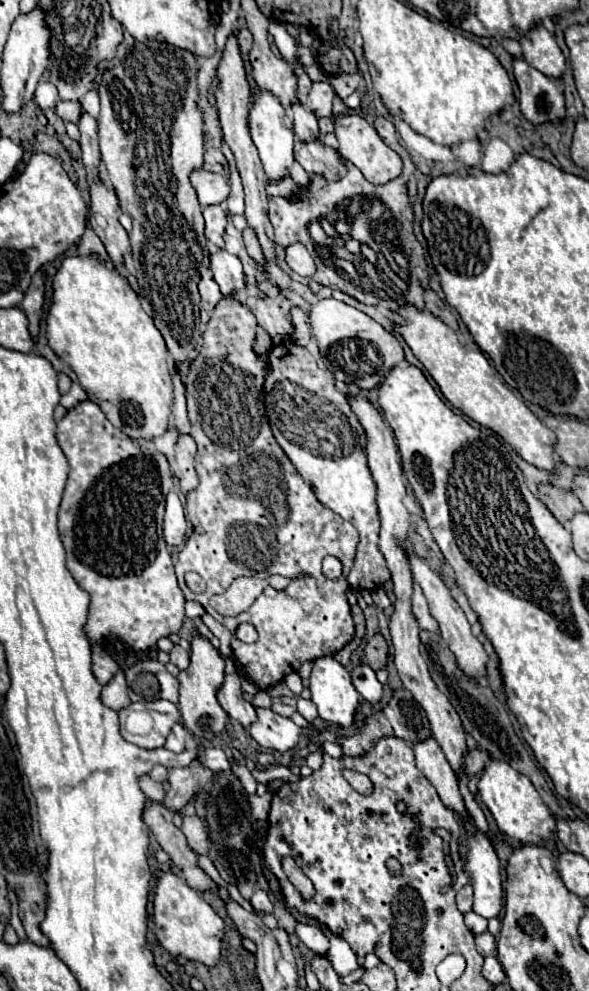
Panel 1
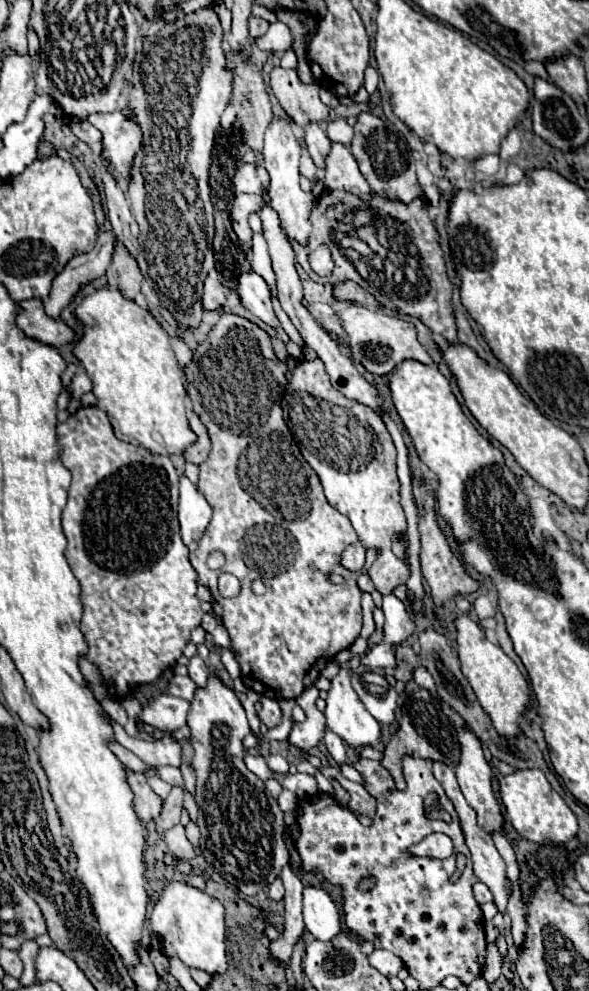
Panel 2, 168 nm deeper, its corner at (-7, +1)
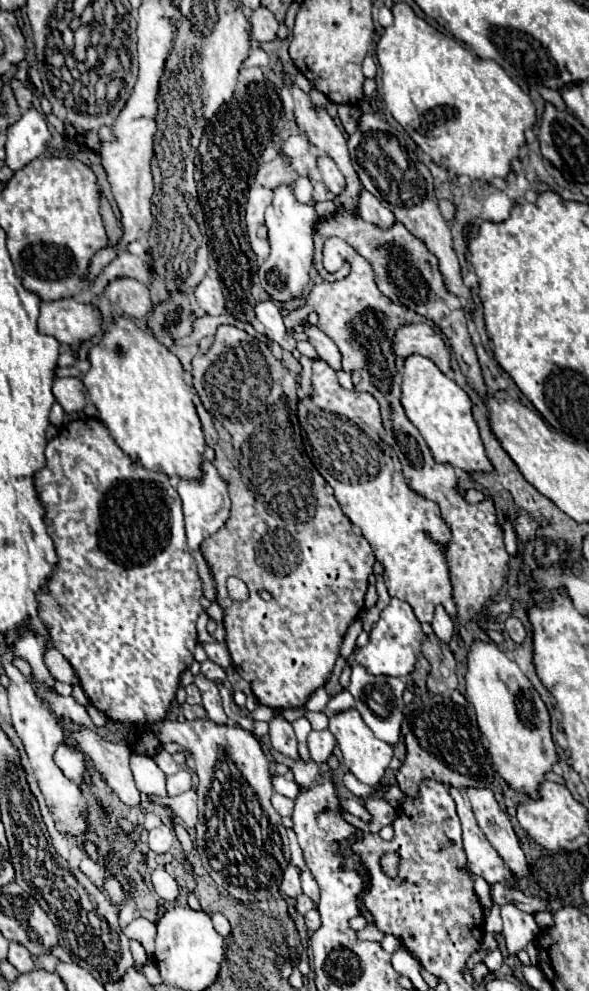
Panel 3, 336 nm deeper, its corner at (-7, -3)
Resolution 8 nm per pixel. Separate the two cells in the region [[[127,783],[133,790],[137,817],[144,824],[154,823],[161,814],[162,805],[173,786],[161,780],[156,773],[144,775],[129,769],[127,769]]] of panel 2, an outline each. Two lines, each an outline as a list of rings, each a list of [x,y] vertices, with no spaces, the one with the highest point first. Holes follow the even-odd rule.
[[[127,769],[127,783],[133,790],[133,803],[135,811],[137,811],[137,817],[144,824],[154,823],[161,814],[164,801],[150,788],[144,774],[138,774]]]
[[[150,773],[146,775],[147,783],[149,784],[150,788],[155,792],[161,800],[165,802],[165,798],[169,796],[169,793],[171,792],[171,789],[173,789],[173,786],[168,784],[168,782],[164,782],[164,780],[161,780],[159,776],[156,775],[156,773]]]

